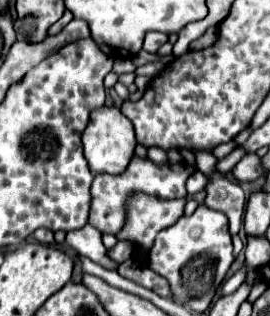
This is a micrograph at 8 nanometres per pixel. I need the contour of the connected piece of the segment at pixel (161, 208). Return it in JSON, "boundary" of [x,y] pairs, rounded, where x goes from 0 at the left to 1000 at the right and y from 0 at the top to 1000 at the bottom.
{"boundary":[[[485,611],[470,630],[470,712],[456,712],[426,750],[441,763],[478,763],[500,794],[552,794],[574,744],[678,680],[685,642],[685,623],[596,636],[581,623],[544,623],[544,611]]]}

